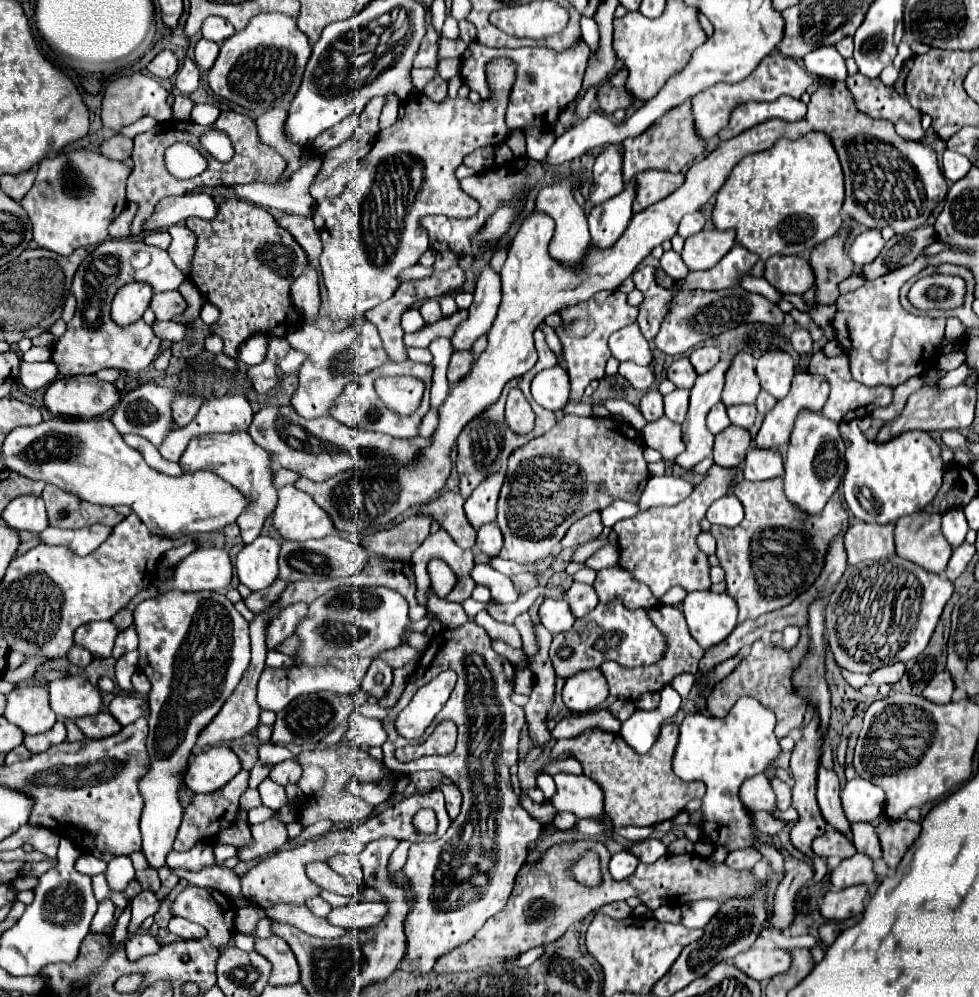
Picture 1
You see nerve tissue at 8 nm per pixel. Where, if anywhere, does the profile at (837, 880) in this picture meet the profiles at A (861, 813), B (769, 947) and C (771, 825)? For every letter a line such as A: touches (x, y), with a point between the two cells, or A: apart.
A: apart
B: apart
C: apart

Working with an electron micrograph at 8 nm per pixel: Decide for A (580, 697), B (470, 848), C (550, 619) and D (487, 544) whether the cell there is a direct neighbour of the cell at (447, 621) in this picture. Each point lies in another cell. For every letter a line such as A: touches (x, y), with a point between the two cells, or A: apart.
A: apart
B: touches (457, 626)
C: apart
D: apart

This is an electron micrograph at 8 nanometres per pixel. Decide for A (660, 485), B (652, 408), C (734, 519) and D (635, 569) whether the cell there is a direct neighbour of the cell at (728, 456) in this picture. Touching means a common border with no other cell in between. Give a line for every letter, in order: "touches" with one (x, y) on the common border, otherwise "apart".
A: apart
B: apart
C: apart
D: touches (725, 467)

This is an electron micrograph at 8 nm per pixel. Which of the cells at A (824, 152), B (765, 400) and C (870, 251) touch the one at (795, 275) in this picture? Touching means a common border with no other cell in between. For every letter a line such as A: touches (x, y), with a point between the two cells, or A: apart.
A: touches (786, 255)
B: apart
C: apart

